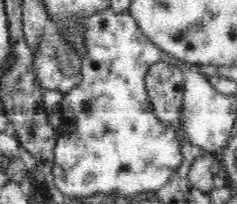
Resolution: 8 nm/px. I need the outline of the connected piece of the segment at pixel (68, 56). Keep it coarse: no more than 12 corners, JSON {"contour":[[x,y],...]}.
{"contour":[[45,28],[31,63],[43,90],[82,82],[82,59]]}

